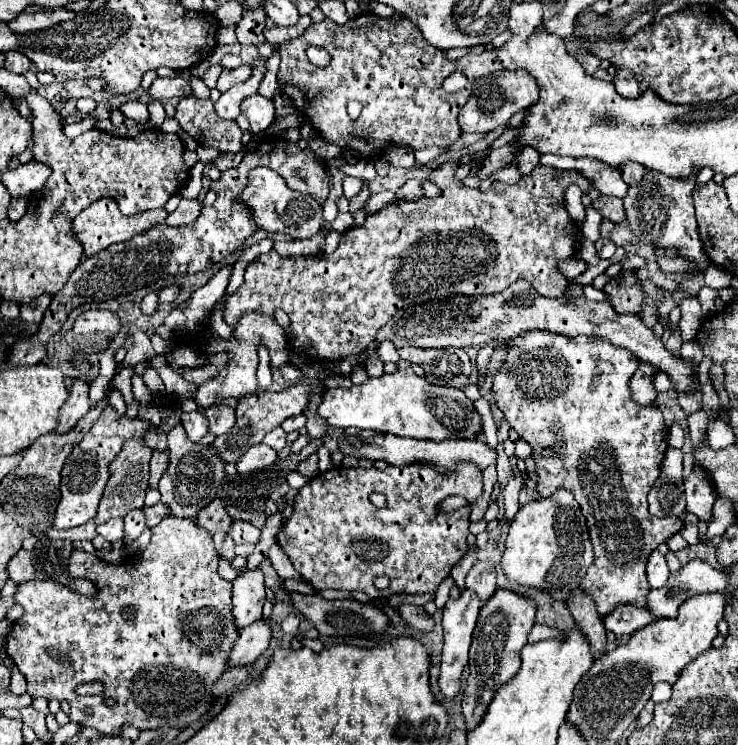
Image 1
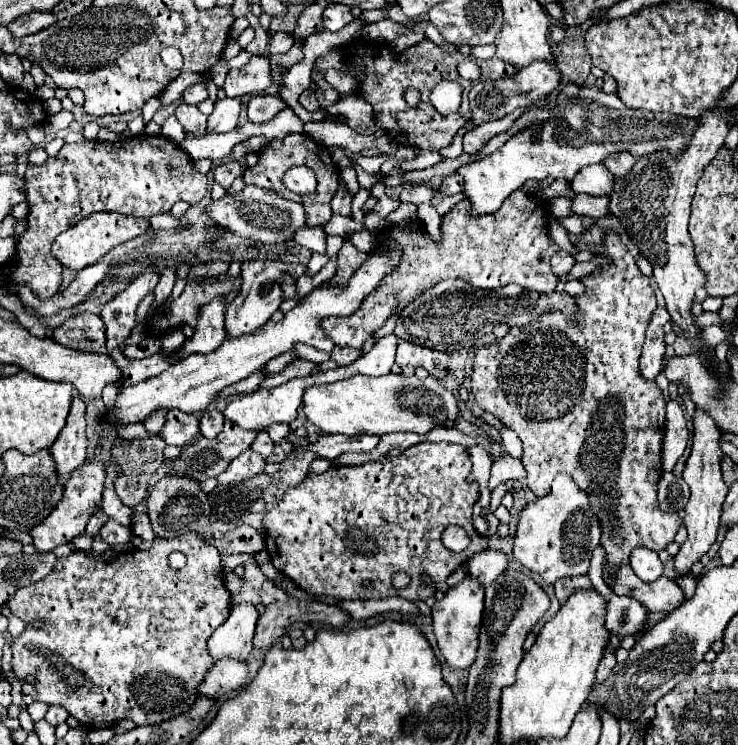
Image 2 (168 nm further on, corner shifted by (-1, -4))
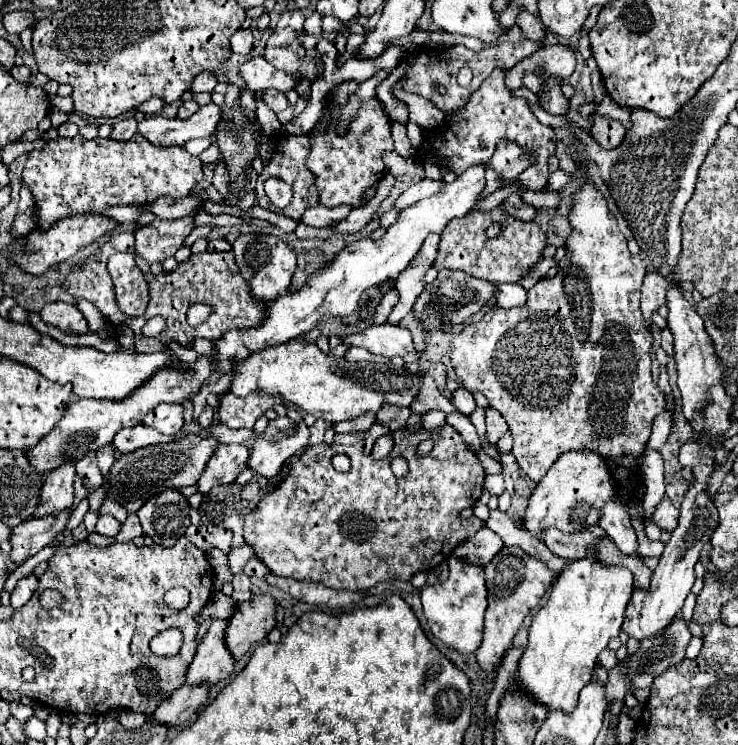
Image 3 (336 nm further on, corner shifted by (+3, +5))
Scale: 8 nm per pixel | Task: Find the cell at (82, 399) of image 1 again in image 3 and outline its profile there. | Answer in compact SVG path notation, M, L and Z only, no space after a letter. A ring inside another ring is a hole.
M75 463L61 465L61 469L53 469L53 473L45 475L45 485L41 489L41 503L33 517L43 517L51 513L59 513L73 505L73 479L75 479Z

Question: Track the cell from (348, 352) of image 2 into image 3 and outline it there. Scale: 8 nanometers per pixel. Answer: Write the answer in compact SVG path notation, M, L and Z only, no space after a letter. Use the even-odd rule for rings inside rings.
M379 325L379 327L371 327L367 331L361 333L345 333L339 335L343 345L357 345L367 349L369 353L375 355L383 355L387 359L391 357L403 357L407 353L415 353L415 345L413 345L413 335L409 329L405 327L397 327L397 325Z

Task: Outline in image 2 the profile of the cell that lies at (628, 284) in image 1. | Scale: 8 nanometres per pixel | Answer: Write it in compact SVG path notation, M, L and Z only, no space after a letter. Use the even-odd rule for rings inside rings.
M607 232L603 238L603 250L599 252L599 256L611 258L611 264L599 270L593 270L589 276L581 278L581 284L585 286L585 292L575 296L575 304L579 308L579 312L573 318L567 318L563 312L545 312L541 314L537 320L529 322L523 328L509 328L509 332L495 340L493 344L487 344L483 348L479 348L475 352L475 362L473 362L473 372L471 372L471 392L475 396L475 402L481 410L491 412L493 416L497 416L505 426L509 426L511 430L515 430L515 434L521 438L523 442L523 456L521 462L527 470L527 486L535 492L535 496L545 496L551 490L551 480L553 474L565 472L569 476L573 476L573 480L583 488L589 490L589 500L591 506L595 510L595 514L599 514L601 518L601 526L603 526L603 536L601 536L601 544L607 552L605 562L609 562L609 566L617 566L617 562L629 562L629 554L633 550L633 546L645 546L649 550L663 550L669 542L673 542L679 526L683 524L681 516L677 512L663 512L659 508L659 500L657 500L657 482L661 476L661 440L665 434L665 398L659 390L659 386L655 384L655 380L647 380L641 376L639 372L639 356L641 356L641 346L645 340L645 330L649 324L649 318L653 314L653 310L657 308L655 302L655 290L651 288L651 280L647 276L643 276L633 260L633 256L629 254L629 250L625 248L625 244L619 240L619 236L615 232Z

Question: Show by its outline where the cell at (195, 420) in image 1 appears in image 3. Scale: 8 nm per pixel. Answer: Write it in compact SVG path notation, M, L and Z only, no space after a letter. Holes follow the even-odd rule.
M159 403L153 411L147 413L143 423L157 429L163 435L175 435L183 427L183 407L171 403Z

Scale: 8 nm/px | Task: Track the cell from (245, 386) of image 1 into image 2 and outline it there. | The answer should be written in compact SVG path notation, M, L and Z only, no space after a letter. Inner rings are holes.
M257 258L257 260L245 260L241 264L241 276L243 276L241 294L227 306L225 312L227 336L235 338L235 334L249 334L257 326L261 326L261 322L271 320L273 312L277 312L283 302L283 288L281 288L283 274L289 274L291 278L299 278L305 274L305 268L301 264L287 264L279 258Z

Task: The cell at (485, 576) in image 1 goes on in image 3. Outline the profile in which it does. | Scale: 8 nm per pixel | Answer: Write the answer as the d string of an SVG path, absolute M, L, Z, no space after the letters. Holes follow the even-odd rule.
M483 527L469 541L465 541L461 547L457 547L455 555L461 561L469 561L473 565L485 567L501 549L503 549L503 539L497 533L493 533L491 529Z

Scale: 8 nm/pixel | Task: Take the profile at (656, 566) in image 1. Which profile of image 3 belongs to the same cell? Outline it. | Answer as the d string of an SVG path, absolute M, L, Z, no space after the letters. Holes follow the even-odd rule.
M609 501L603 507L603 515L599 519L599 527L605 529L605 533L617 543L617 547L625 553L625 555L633 555L637 557L639 553L639 541L637 541L637 533L631 525L627 507L621 501Z

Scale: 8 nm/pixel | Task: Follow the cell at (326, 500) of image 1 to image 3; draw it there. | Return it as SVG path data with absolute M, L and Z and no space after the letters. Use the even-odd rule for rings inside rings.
M373 425L365 433L337 435L333 445L313 445L293 463L289 475L271 493L263 495L257 507L245 517L245 543L255 549L255 555L267 565L273 575L293 577L299 581L323 583L331 589L367 591L381 581L401 579L411 581L419 571L431 571L443 563L463 541L471 539L485 521L477 517L465 517L483 491L485 471L473 451L467 449L461 435L445 425L437 431L427 429L399 429L393 431L393 451L385 459L373 459L371 447L377 437L391 433L385 425ZM427 439L435 439L431 455L417 457L417 445ZM345 453L351 459L351 471L339 473L331 465L331 457ZM405 455L409 473L405 479L397 479L391 473L391 457Z

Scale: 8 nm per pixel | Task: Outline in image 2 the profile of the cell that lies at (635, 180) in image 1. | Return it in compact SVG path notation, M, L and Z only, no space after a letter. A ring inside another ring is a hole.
M617 152L617 154L611 154L603 160L603 164L609 168L609 172L613 176L629 174L629 170L633 168L633 162L635 162L635 156L631 156L629 152Z

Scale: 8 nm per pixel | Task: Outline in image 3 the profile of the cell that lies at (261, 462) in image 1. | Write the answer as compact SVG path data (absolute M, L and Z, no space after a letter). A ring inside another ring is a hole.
M219 445L197 481L199 493L207 493L215 485L233 483L245 469L245 461L249 461L249 449L245 445Z

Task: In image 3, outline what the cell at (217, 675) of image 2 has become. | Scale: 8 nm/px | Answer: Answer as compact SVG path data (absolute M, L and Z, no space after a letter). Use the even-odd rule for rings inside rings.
M183 685L181 689L173 691L171 697L167 697L157 711L153 713L155 721L165 721L167 725L183 725L185 721L189 721L189 717L193 713L197 713L207 697L209 697L209 685Z

